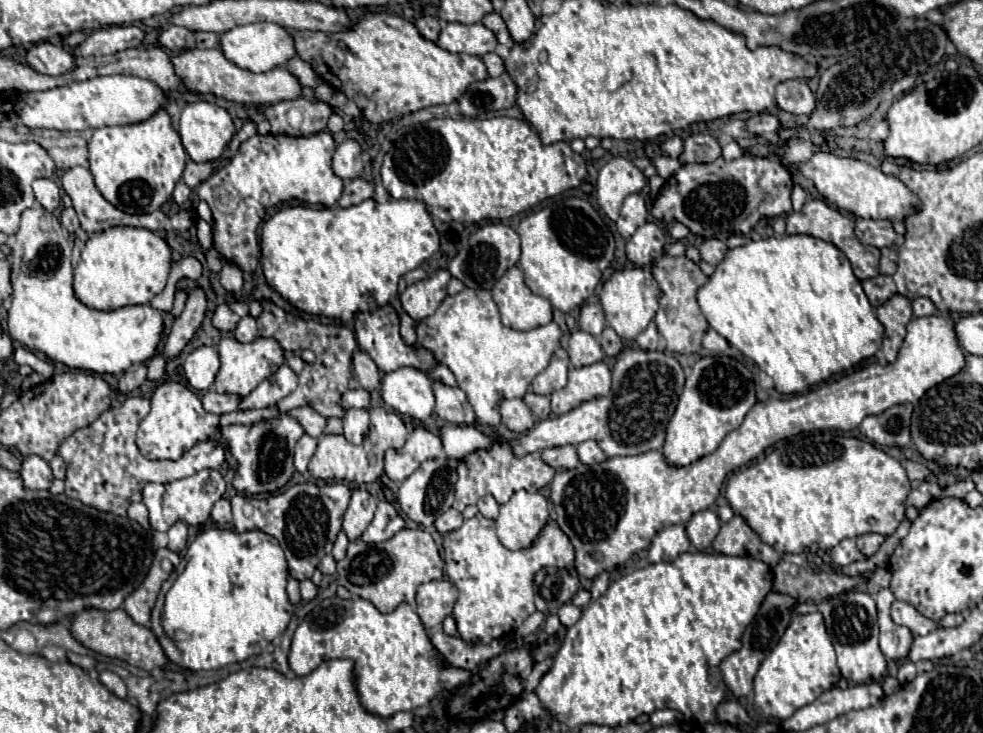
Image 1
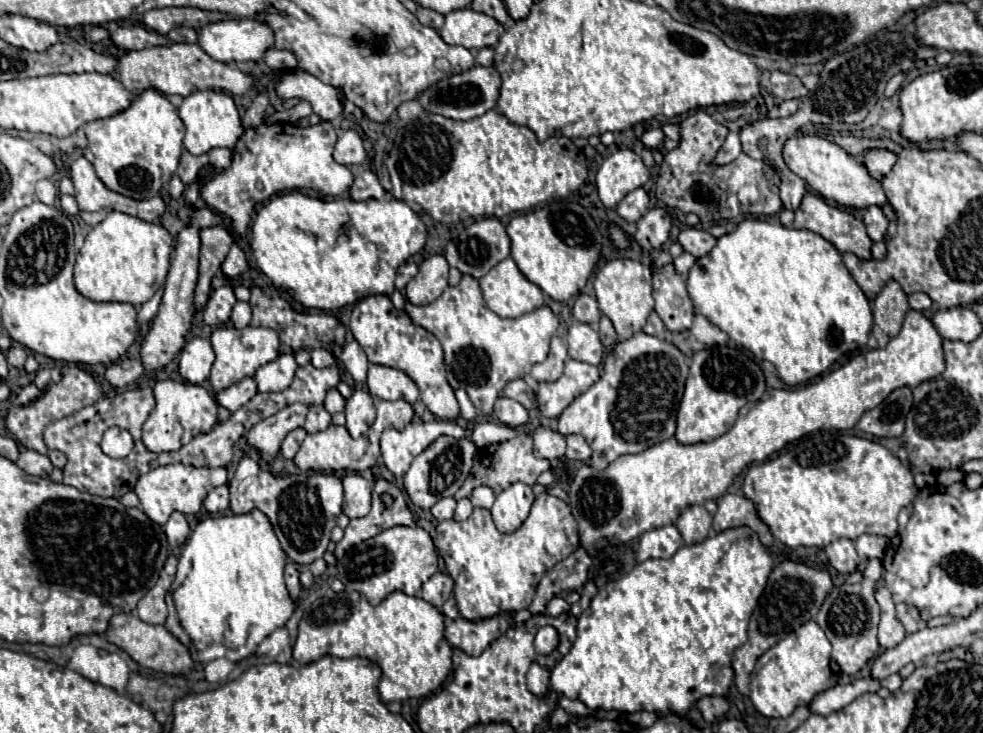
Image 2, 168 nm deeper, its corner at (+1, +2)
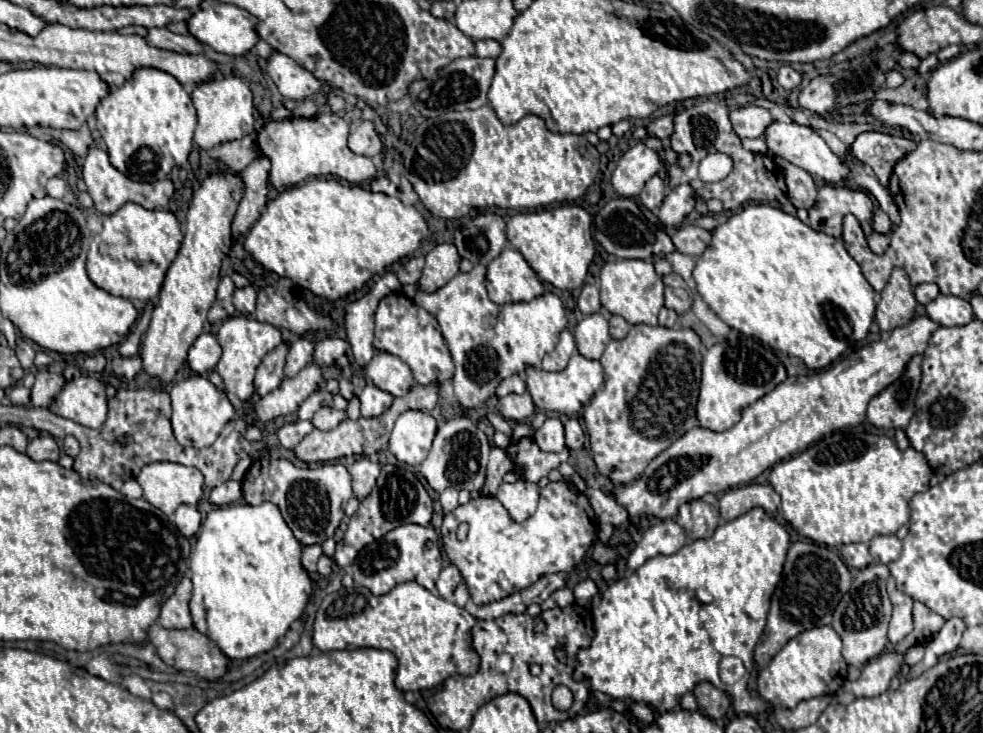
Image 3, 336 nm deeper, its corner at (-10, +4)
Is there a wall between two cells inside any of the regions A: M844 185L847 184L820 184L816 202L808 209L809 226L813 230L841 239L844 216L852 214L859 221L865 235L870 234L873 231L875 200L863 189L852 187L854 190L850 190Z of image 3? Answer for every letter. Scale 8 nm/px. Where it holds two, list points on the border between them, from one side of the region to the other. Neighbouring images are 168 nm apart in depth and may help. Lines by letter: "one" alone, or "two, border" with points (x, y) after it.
A: one

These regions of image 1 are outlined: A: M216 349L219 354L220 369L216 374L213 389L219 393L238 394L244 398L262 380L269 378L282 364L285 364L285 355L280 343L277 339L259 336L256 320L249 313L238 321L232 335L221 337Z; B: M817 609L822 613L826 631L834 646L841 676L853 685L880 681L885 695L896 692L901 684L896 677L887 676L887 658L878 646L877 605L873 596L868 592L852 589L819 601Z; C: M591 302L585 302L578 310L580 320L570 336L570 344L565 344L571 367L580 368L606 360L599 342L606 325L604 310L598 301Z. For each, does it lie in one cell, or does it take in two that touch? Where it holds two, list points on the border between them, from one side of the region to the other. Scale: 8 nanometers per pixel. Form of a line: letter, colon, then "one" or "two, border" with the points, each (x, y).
A: two, border (231, 335), (242, 342), (252, 341), (259, 336)
B: one
C: two, border (575, 328), (591, 333), (598, 339)

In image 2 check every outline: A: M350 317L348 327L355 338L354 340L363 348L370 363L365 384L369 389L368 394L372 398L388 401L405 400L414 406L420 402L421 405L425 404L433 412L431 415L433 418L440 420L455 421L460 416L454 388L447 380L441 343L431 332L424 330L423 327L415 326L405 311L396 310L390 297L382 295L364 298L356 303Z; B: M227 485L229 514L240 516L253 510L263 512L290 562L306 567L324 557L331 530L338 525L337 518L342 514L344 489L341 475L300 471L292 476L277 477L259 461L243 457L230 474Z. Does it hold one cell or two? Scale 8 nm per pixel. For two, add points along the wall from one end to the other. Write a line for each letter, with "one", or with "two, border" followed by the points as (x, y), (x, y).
A: two, border (370, 364), (379, 363), (401, 369), (416, 384), (420, 401)
B: one

